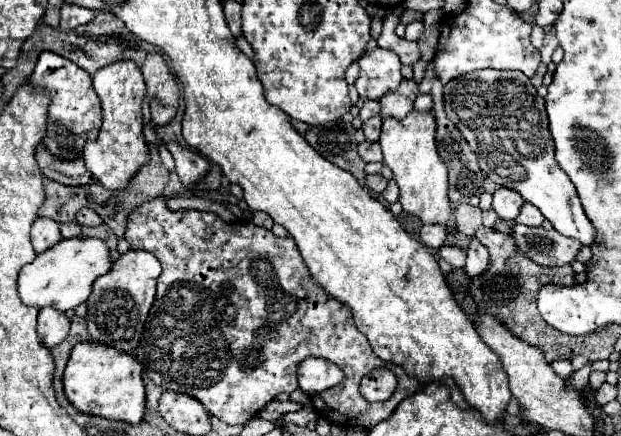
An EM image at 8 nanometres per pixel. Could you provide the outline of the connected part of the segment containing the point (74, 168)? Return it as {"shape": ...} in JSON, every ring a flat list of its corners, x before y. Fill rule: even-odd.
{"shape":[[40,145,36,149,36,161,38,161,38,167,42,169,42,173,46,177,58,181,58,183,64,183,64,185,90,185,90,183,96,183,96,179,84,167,82,155,72,159,72,161,60,161,58,157,50,155,50,151,44,145]]}

